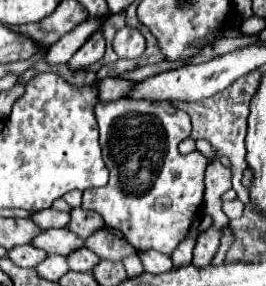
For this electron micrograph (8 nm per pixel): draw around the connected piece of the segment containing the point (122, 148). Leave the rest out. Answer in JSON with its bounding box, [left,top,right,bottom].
[81,98,209,254]

